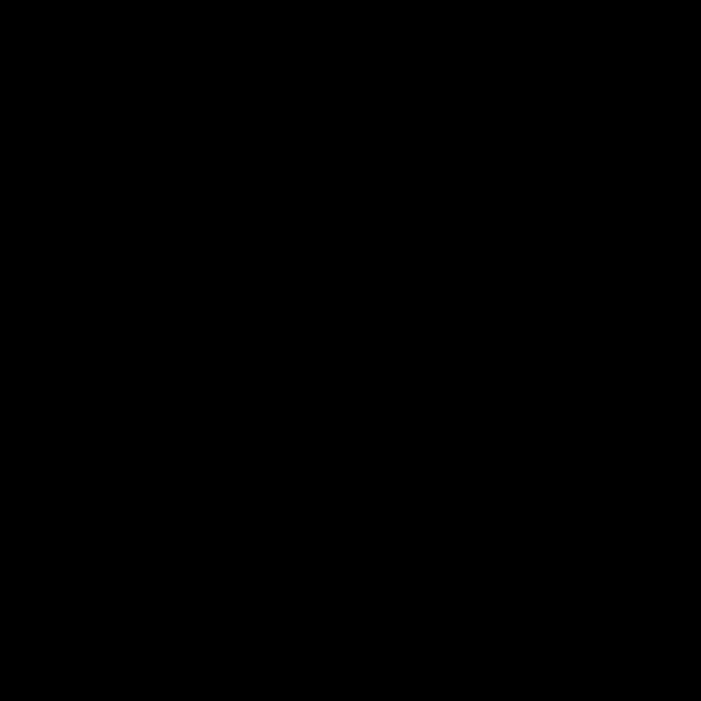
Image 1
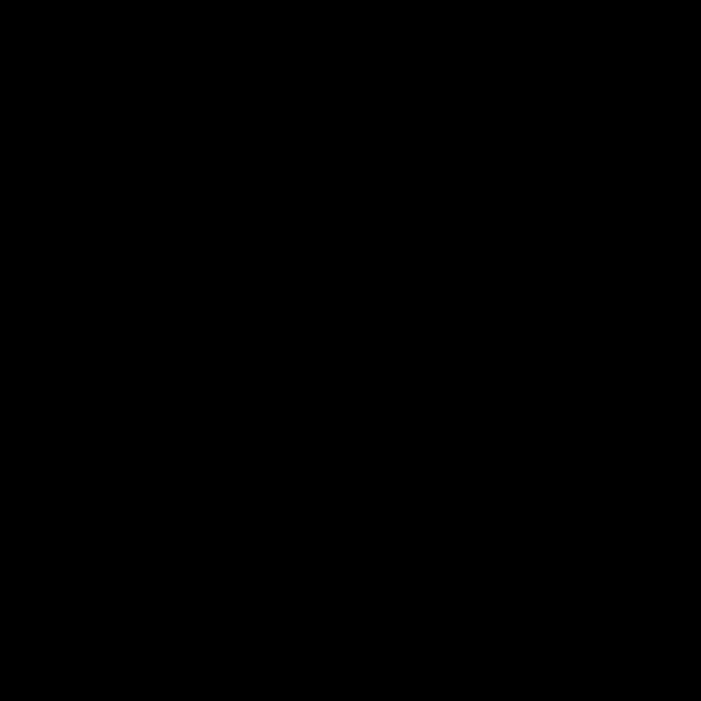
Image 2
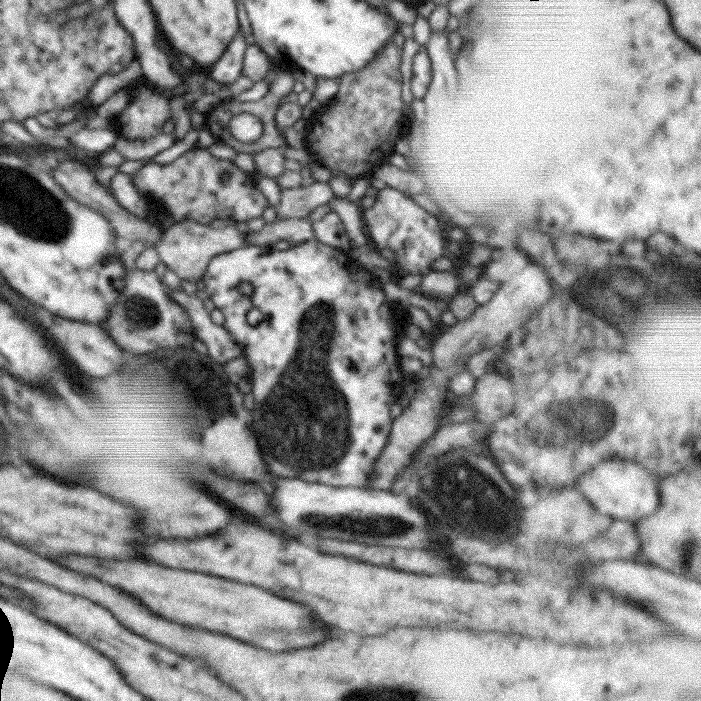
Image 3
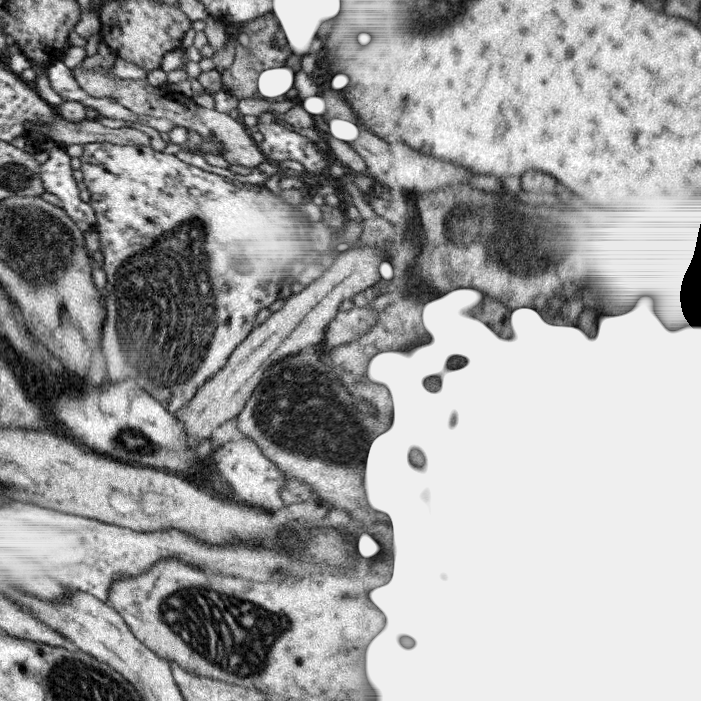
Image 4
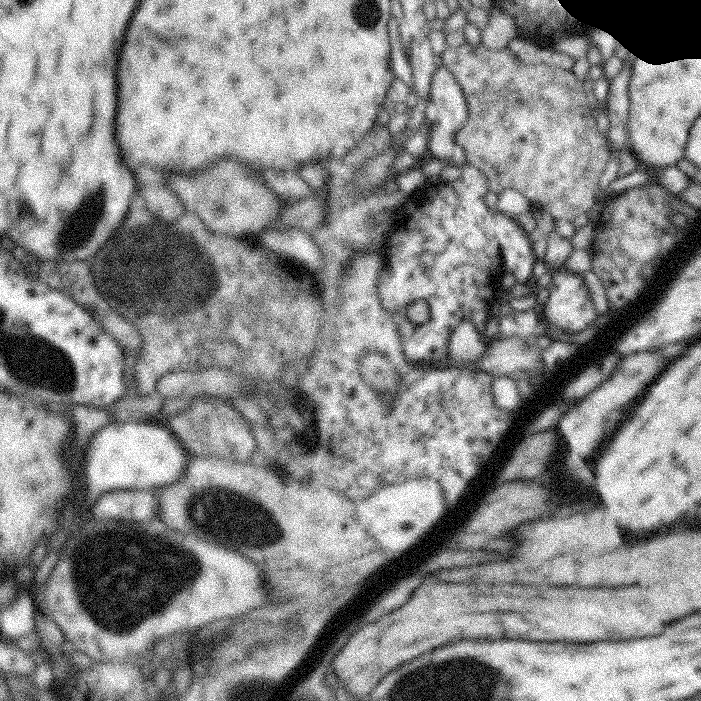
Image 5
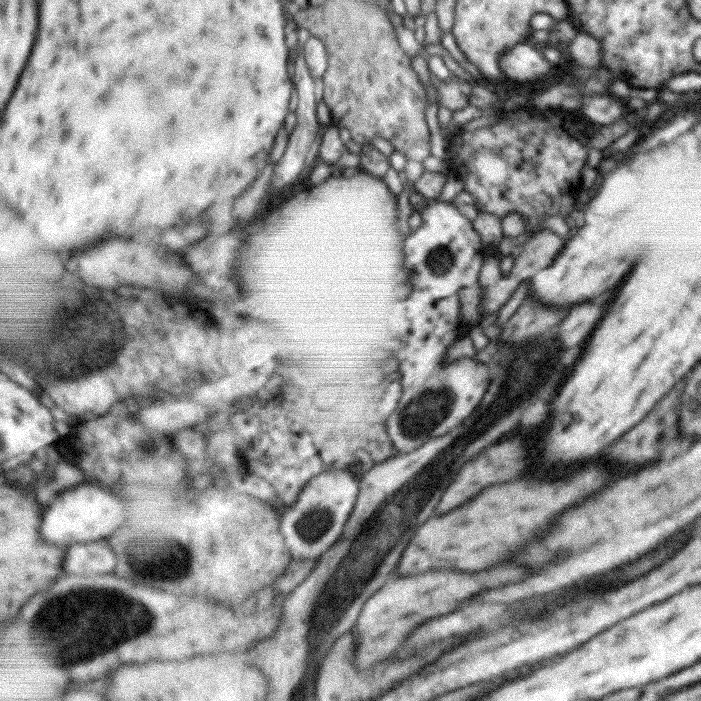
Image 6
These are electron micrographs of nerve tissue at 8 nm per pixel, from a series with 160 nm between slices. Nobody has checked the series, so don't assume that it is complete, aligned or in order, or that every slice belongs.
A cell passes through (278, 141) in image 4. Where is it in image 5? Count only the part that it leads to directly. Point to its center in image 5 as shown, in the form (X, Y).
(450, 247)

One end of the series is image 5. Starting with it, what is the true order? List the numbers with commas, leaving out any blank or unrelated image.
5, 6, 3, 4

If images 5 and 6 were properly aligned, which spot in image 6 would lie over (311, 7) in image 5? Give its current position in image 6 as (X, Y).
(203, 32)

